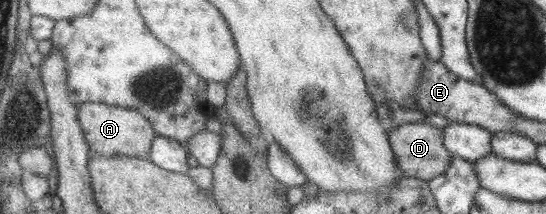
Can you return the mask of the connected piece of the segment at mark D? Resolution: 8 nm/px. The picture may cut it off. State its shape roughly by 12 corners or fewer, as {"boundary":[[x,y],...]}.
{"boundary":[[404,123],[388,138],[403,177],[428,181],[452,155],[441,128]]}

